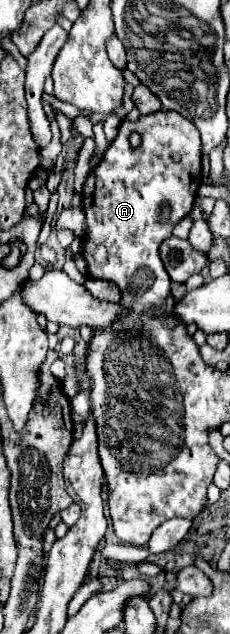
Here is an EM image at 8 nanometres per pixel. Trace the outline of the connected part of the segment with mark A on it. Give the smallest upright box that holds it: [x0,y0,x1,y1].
[83,110,201,312]

